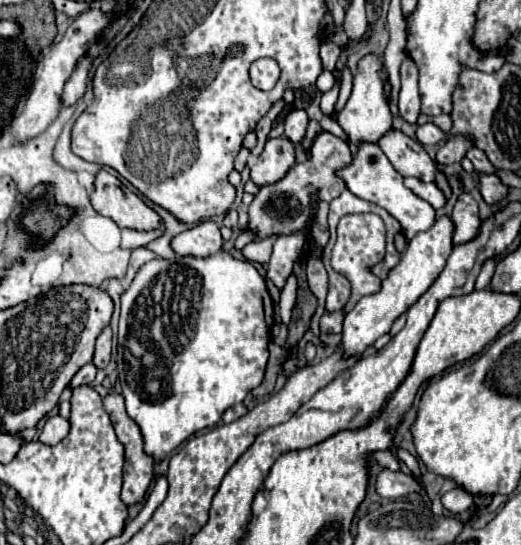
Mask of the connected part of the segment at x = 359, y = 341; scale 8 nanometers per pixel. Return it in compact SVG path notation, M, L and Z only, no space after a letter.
M440 217L428 231L418 233L408 241L406 251L402 253L402 261L390 271L388 279L382 281L382 289L374 295L362 297L356 307L344 317L344 329L340 339L342 357L348 359L352 355L362 355L372 349L374 341L390 331L394 319L408 311L408 307L434 283L438 273L444 269L450 253L452 253L452 233L454 225L450 217Z

